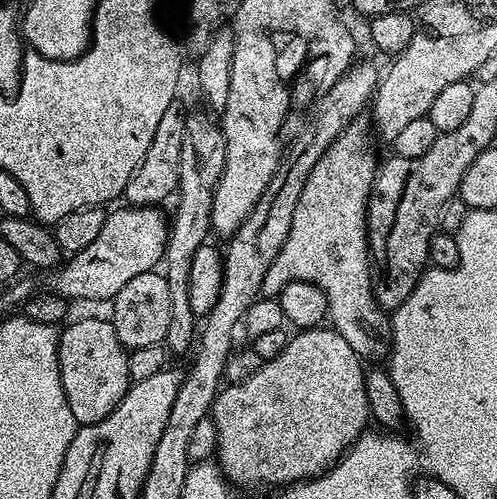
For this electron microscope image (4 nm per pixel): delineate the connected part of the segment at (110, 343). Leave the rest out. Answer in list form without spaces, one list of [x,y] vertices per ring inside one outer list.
[[[80,318],[59,331],[60,347],[58,364],[60,365],[62,388],[66,401],[74,414],[74,420],[80,426],[89,426],[100,422],[126,396],[130,385],[128,374],[129,351],[118,340],[111,321],[104,318]]]

